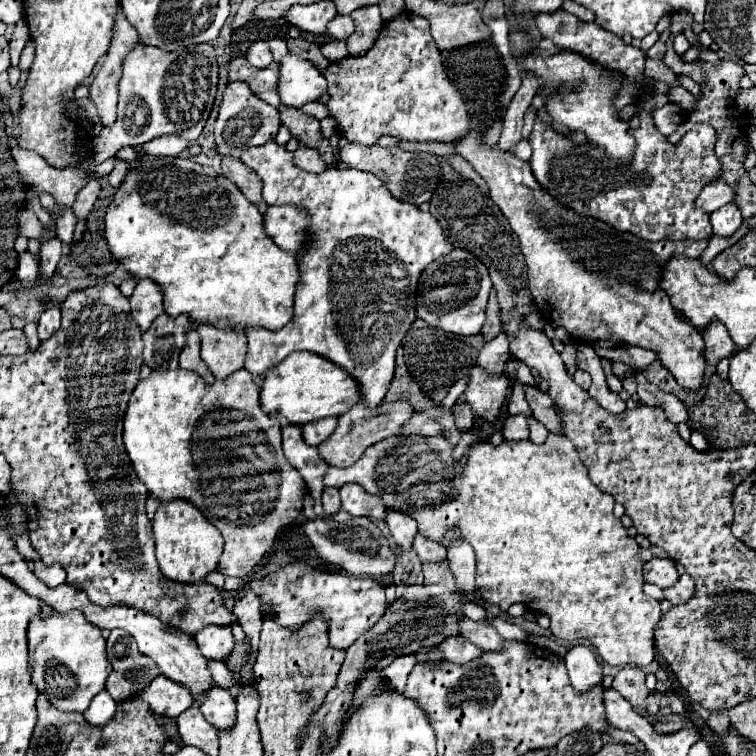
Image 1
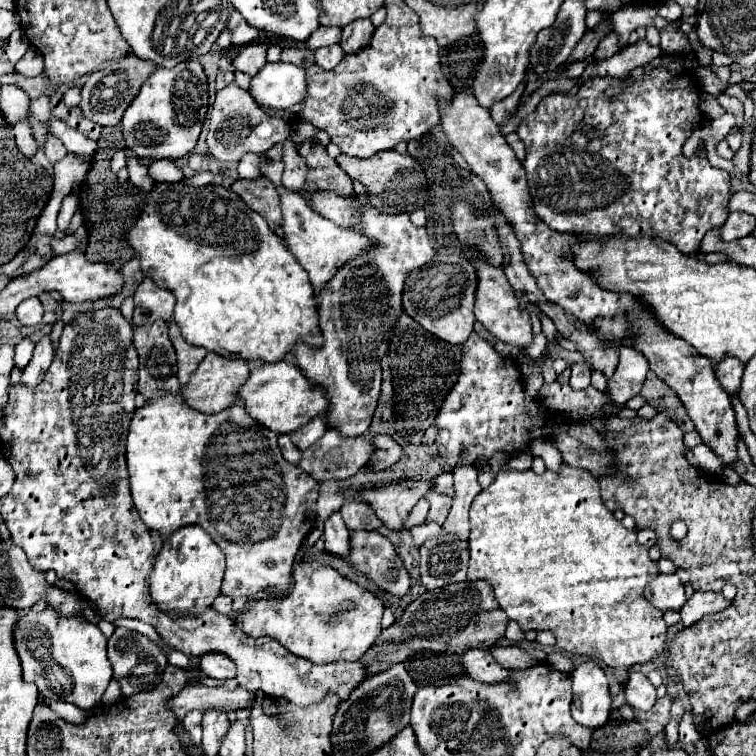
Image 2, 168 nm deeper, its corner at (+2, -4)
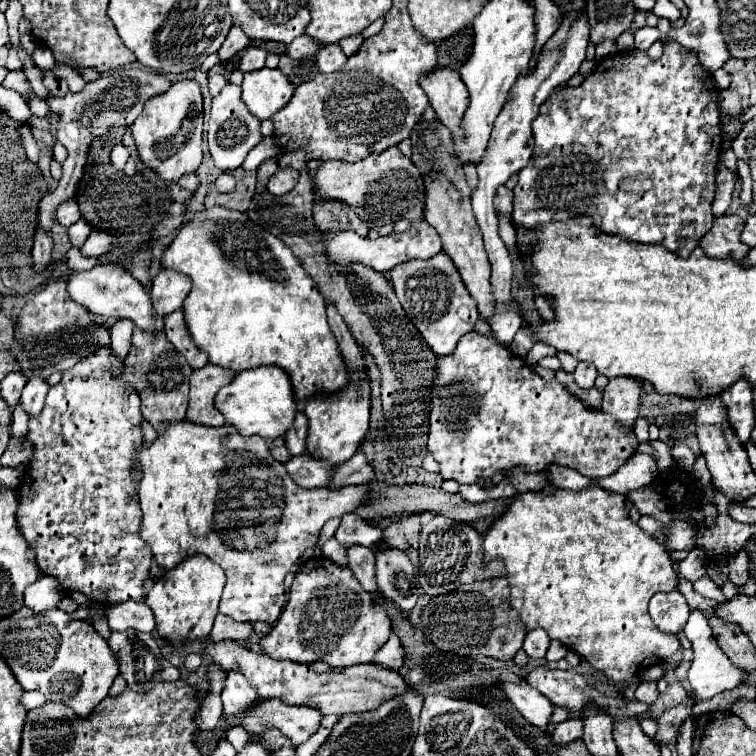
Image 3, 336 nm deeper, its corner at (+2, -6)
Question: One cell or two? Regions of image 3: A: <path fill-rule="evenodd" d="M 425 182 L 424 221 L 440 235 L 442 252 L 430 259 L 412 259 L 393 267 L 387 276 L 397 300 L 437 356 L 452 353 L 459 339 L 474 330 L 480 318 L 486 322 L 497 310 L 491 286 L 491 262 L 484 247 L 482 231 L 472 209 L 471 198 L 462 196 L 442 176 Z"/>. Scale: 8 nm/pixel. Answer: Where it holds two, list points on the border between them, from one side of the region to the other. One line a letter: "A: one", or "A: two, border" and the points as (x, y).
A: two, border (442, 252), (449, 257), (458, 271), (464, 287), (475, 303), (480, 317)

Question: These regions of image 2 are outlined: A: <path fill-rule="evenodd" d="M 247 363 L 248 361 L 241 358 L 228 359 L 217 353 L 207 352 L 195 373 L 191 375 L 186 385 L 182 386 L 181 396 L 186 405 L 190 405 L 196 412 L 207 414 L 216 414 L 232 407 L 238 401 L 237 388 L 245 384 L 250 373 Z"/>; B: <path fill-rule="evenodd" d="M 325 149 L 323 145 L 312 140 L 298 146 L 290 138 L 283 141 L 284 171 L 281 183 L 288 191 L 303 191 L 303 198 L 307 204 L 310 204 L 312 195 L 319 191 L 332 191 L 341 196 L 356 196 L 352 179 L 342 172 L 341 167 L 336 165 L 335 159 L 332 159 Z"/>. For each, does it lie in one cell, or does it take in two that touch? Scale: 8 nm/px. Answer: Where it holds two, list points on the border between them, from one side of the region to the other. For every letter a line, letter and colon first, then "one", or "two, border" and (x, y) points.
A: one
B: two, border (298, 146), (297, 152), (304, 160), (307, 170), (304, 183), (300, 189)

